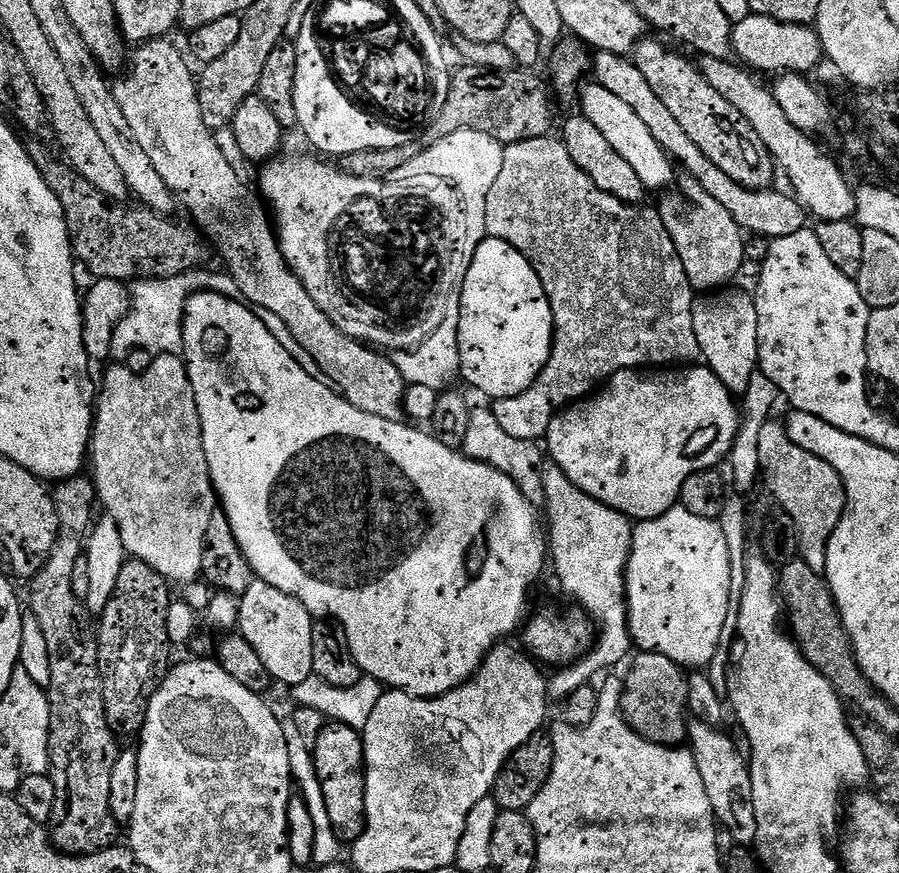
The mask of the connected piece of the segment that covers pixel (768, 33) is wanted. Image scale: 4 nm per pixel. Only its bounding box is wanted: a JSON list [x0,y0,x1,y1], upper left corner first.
[732,14,825,74]

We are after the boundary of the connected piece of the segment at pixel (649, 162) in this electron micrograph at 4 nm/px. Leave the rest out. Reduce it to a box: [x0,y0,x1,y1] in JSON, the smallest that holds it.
[579,82,674,189]

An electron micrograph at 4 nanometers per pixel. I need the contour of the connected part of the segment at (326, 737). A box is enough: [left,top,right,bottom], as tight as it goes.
[314,723,366,846]

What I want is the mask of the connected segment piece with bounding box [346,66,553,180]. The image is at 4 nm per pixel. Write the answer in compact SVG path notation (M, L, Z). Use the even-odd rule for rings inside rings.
M460 66L452 72L446 102L438 108L440 113L437 116L435 113L423 131L416 134L421 136L413 135L402 146L390 146L386 150L358 150L347 156L346 170L358 178L384 179L387 175L395 175L401 166L406 166L406 162L418 158L418 154L426 154L426 150L442 142L442 138L458 134L458 130L478 130L482 134L490 134L490 138L505 146L549 135L553 131L553 97L549 85L545 81L543 84L536 74L532 70L495 72L489 68Z

